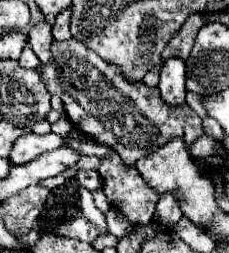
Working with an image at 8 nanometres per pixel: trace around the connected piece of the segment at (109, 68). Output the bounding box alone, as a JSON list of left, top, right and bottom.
[40,38,202,166]

